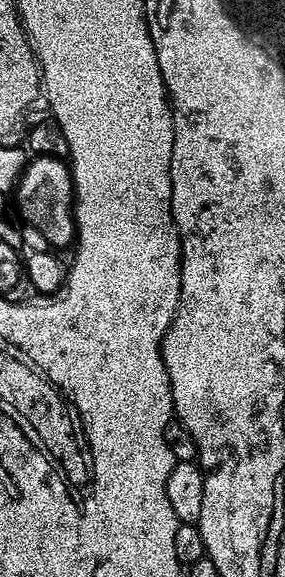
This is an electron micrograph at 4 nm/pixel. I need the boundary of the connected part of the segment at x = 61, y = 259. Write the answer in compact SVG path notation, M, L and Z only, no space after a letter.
M45 144L45 154L30 154L30 166L26 168L24 180L20 183L24 190L46 190L50 185L60 187L56 194L26 194L18 198L20 208L20 236L28 242L32 250L42 250L42 256L54 256L54 262L68 272L74 272L80 260L85 256L85 246L78 242L80 232L76 232L78 224L74 224L74 206L68 202L68 172L61 174L70 165L70 157L66 144L60 144L58 156L61 164L56 164L56 144Z

